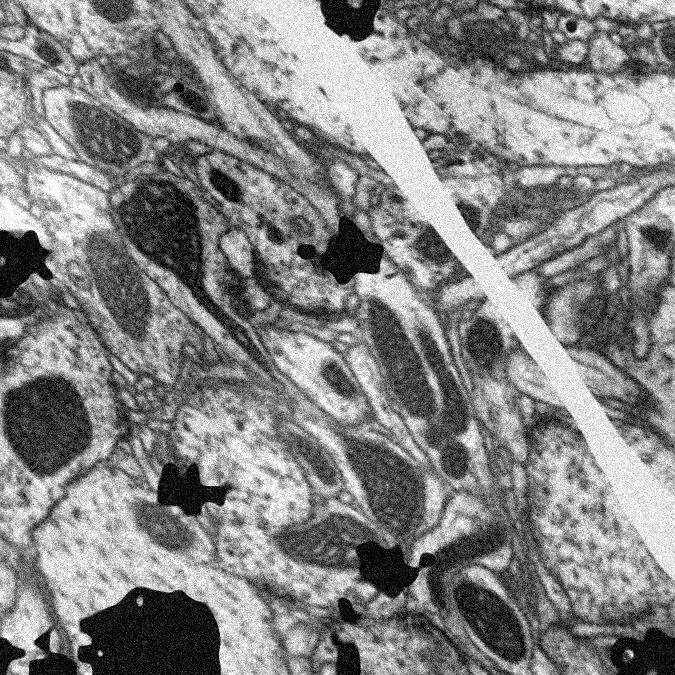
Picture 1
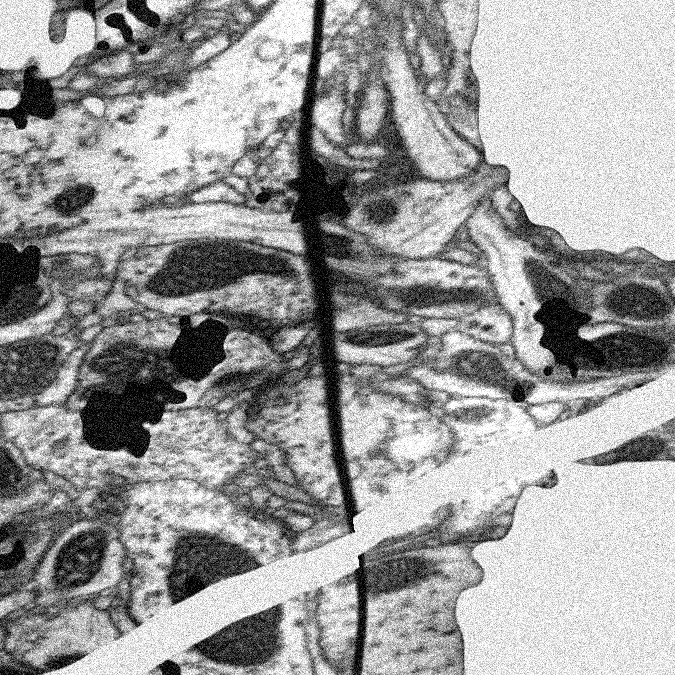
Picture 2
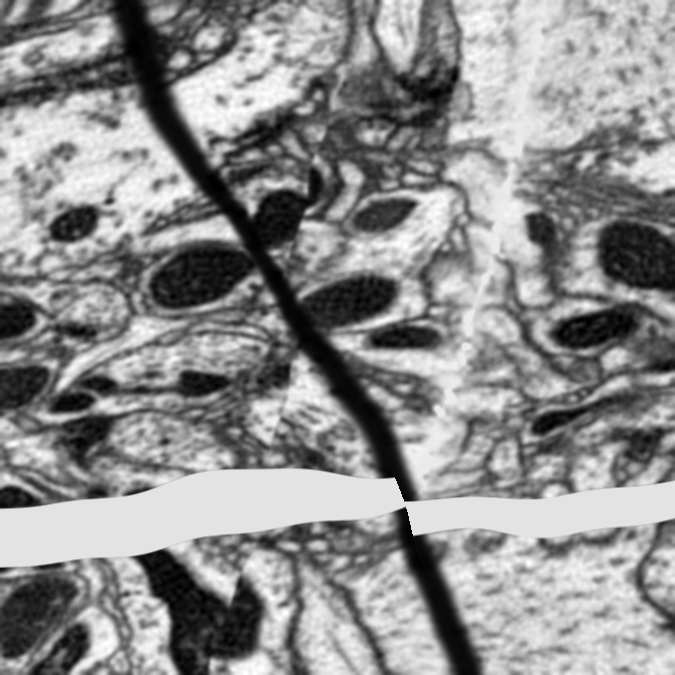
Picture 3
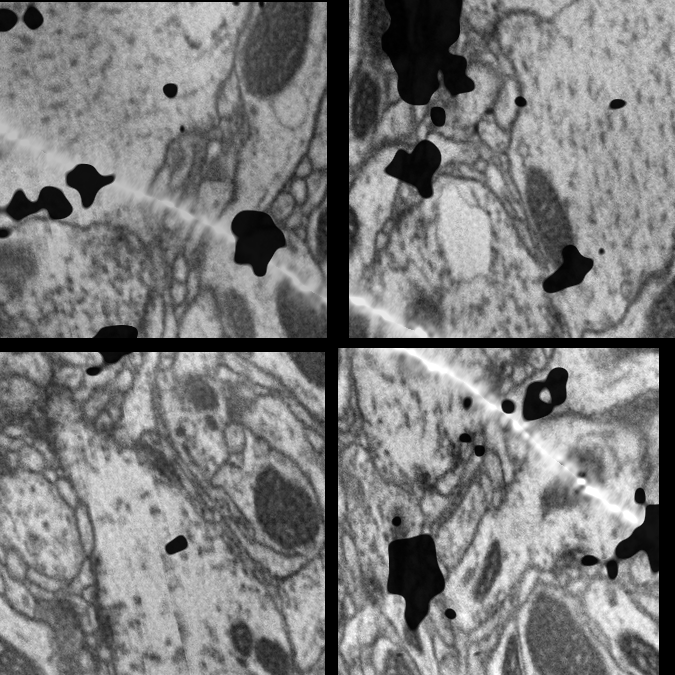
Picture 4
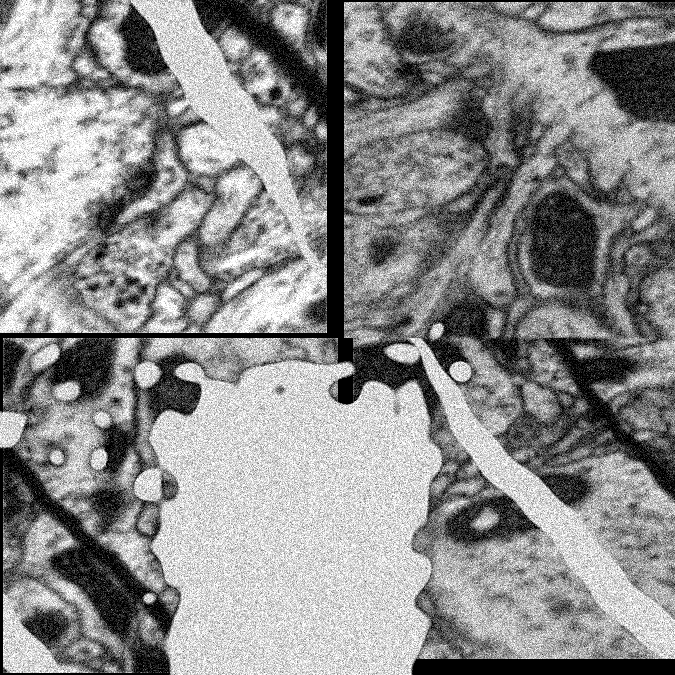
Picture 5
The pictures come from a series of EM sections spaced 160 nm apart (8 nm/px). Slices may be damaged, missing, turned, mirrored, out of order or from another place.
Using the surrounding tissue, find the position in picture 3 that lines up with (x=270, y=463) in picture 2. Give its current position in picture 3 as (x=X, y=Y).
(x=294, y=431)

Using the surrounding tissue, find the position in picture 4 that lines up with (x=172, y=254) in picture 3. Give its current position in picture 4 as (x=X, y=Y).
(x=261, y=533)

